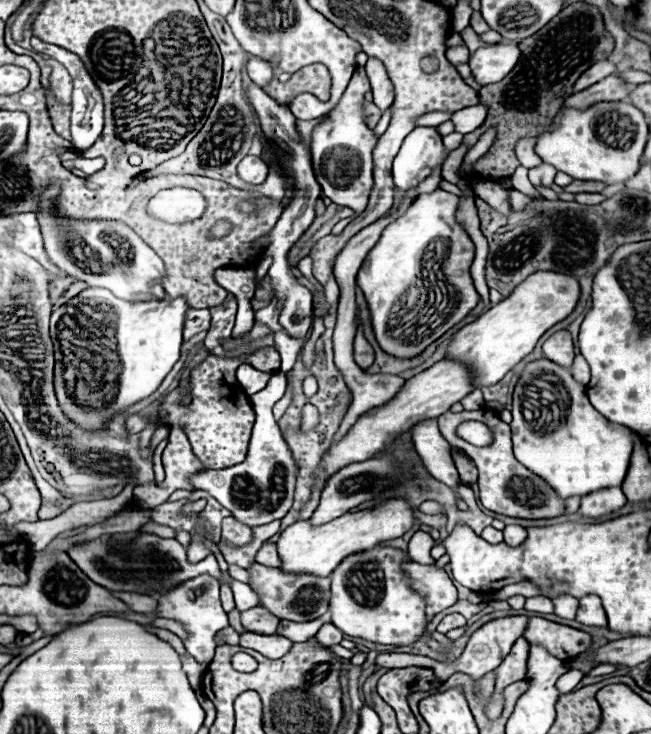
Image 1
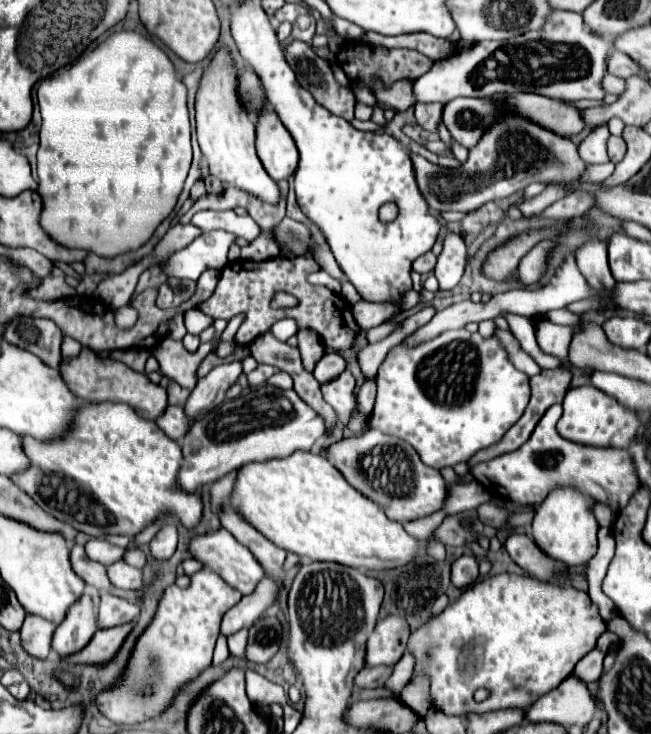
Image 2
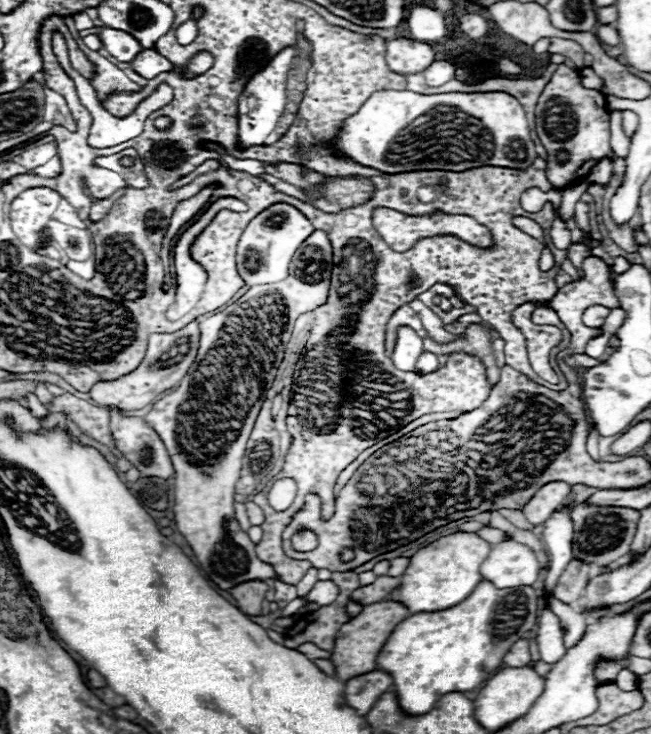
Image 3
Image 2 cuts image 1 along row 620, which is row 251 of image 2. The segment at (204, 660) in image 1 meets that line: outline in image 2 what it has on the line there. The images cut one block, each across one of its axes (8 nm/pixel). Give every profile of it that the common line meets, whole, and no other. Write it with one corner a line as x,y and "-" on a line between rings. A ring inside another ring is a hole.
204,232
190,246
180,252
174,252
162,270
168,276
198,280
204,270
222,270
228,264
228,250
234,244
236,234
230,232

